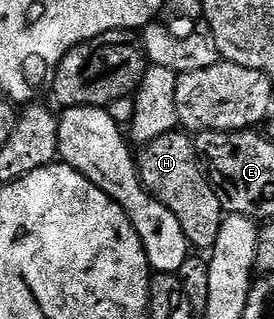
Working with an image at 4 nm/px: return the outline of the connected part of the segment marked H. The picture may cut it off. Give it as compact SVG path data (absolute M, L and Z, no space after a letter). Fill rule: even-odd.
M175 131L160 135L160 139L152 139L141 146L142 154L137 154L138 174L143 187L150 192L156 200L164 203L168 211L176 219L180 219L180 231L188 239L188 243L195 250L209 251L216 243L216 235L220 235L220 227L224 220L224 210L216 191L206 177L206 171L198 161L194 150L194 137L186 131Z

